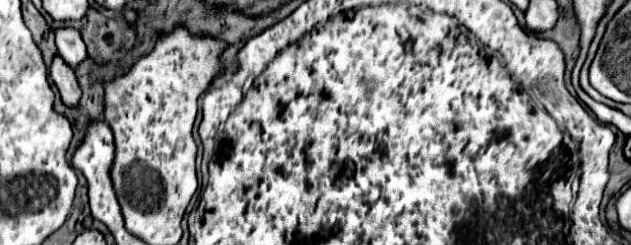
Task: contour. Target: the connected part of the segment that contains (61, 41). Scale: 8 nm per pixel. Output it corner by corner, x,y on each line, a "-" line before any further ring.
59,28
55,30
55,42
59,56
65,60
65,64
73,70
79,68
81,62
87,60
85,42
81,40
81,34
75,28

